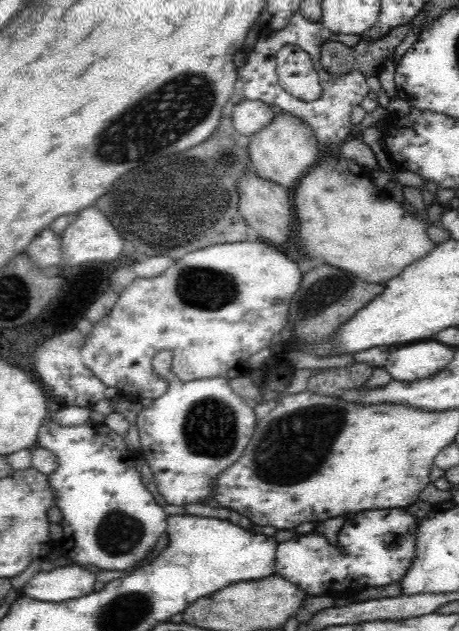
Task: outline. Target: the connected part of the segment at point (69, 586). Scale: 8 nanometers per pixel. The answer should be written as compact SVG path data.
M68 565L48 573L40 571L26 583L22 593L38 601L60 603L94 593L94 583L96 583L96 573L90 573L80 565Z

